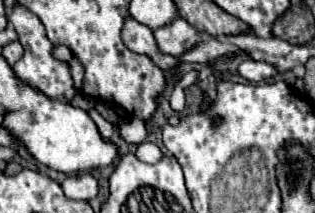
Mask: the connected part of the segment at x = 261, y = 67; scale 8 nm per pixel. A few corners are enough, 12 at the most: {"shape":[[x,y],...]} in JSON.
{"shape":[[247,58],[239,64],[239,74],[251,82],[277,76],[269,62]]}

